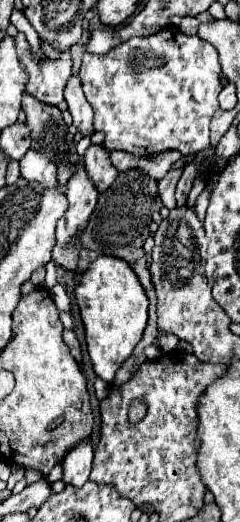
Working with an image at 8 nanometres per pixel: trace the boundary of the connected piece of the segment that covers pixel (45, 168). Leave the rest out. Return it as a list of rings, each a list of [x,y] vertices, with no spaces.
[[[29,149],[21,157],[19,163],[21,163],[21,177],[25,177],[27,181],[37,181],[45,189],[59,187],[59,181],[57,181],[57,165],[53,161],[49,161],[47,157],[43,157],[41,153]]]

